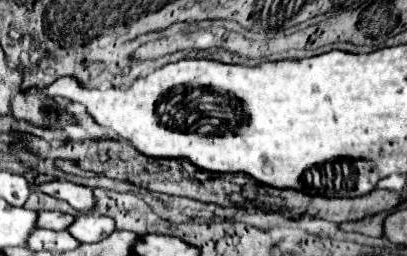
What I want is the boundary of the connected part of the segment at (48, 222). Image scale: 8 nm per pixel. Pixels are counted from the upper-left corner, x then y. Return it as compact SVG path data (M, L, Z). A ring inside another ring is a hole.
M38 212L38 228L66 230L74 222L74 216L64 212Z

